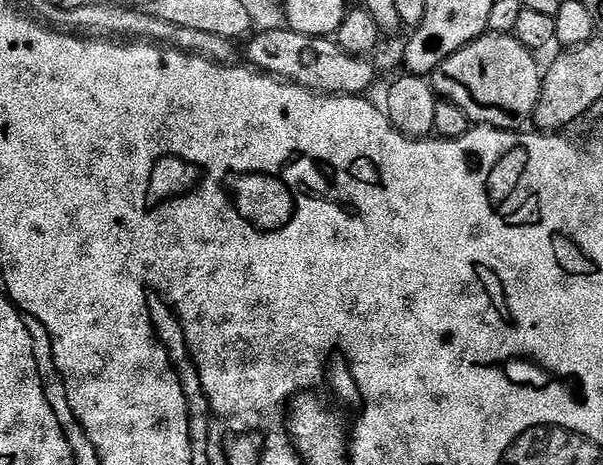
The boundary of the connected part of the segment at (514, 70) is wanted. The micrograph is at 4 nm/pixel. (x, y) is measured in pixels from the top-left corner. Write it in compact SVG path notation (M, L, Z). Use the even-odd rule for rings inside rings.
M485 33L462 51L450 55L430 74L437 98L462 107L473 126L520 131L536 116L544 86L537 54L511 33Z

